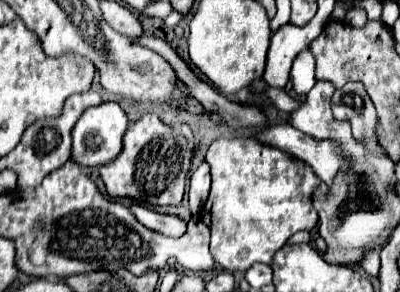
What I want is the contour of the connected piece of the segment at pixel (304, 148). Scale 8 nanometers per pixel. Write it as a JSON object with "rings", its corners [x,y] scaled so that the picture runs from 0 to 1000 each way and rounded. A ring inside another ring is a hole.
{"rings":[[[693,432],[673,438],[668,452],[648,452],[638,466],[648,486],[693,500],[763,562],[783,575],[783,589],[828,644],[838,623],[838,603],[853,589],[853,575],[873,568],[868,534],[858,527],[848,486],[838,479],[783,479],[778,466],[763,466],[763,452],[743,452],[733,432]]]}

